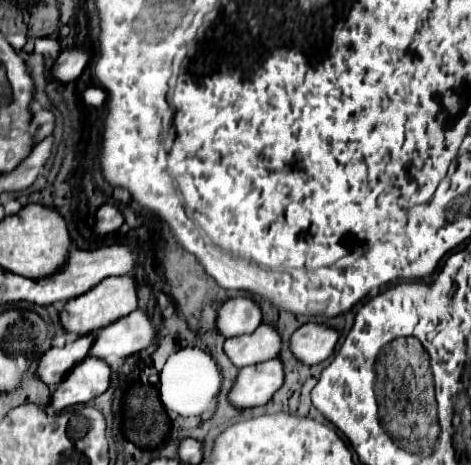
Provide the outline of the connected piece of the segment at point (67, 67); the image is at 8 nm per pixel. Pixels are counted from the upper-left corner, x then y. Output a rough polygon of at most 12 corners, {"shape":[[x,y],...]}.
{"shape":[[63,50],[51,76],[69,84],[81,76],[89,50]]}

